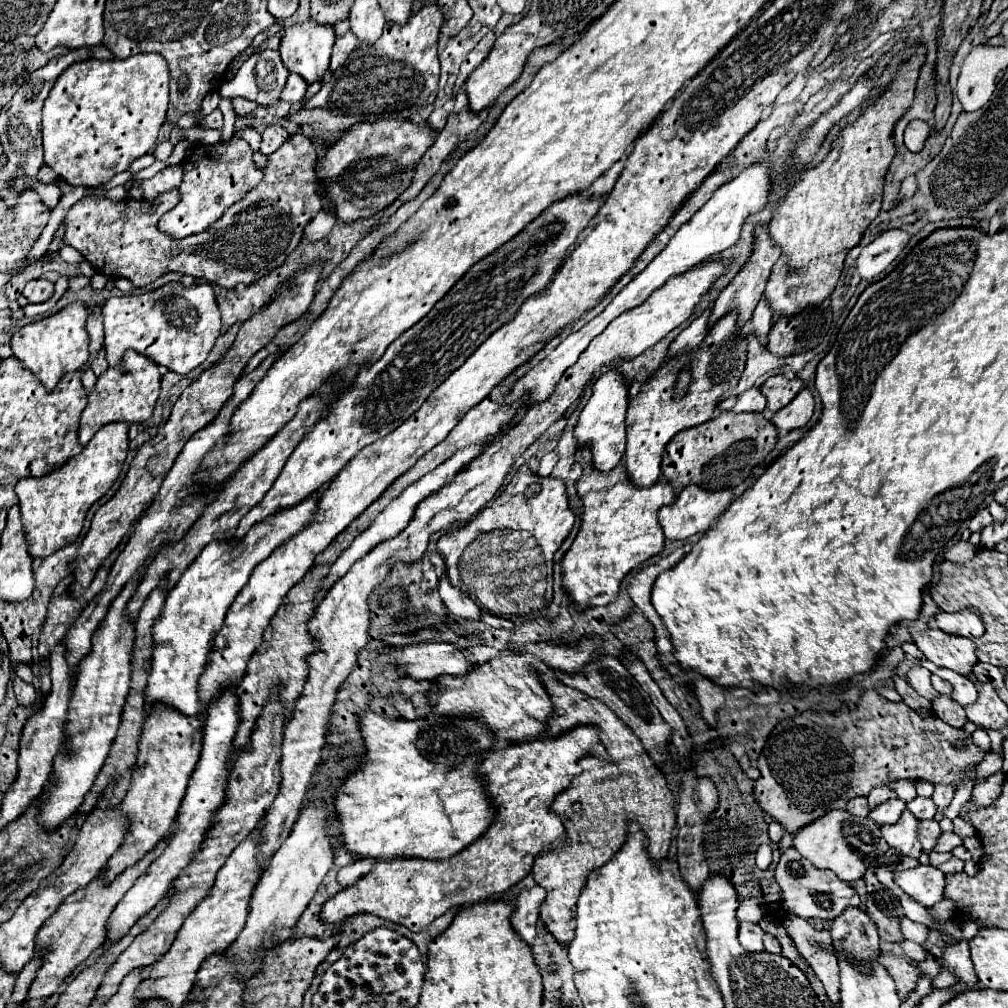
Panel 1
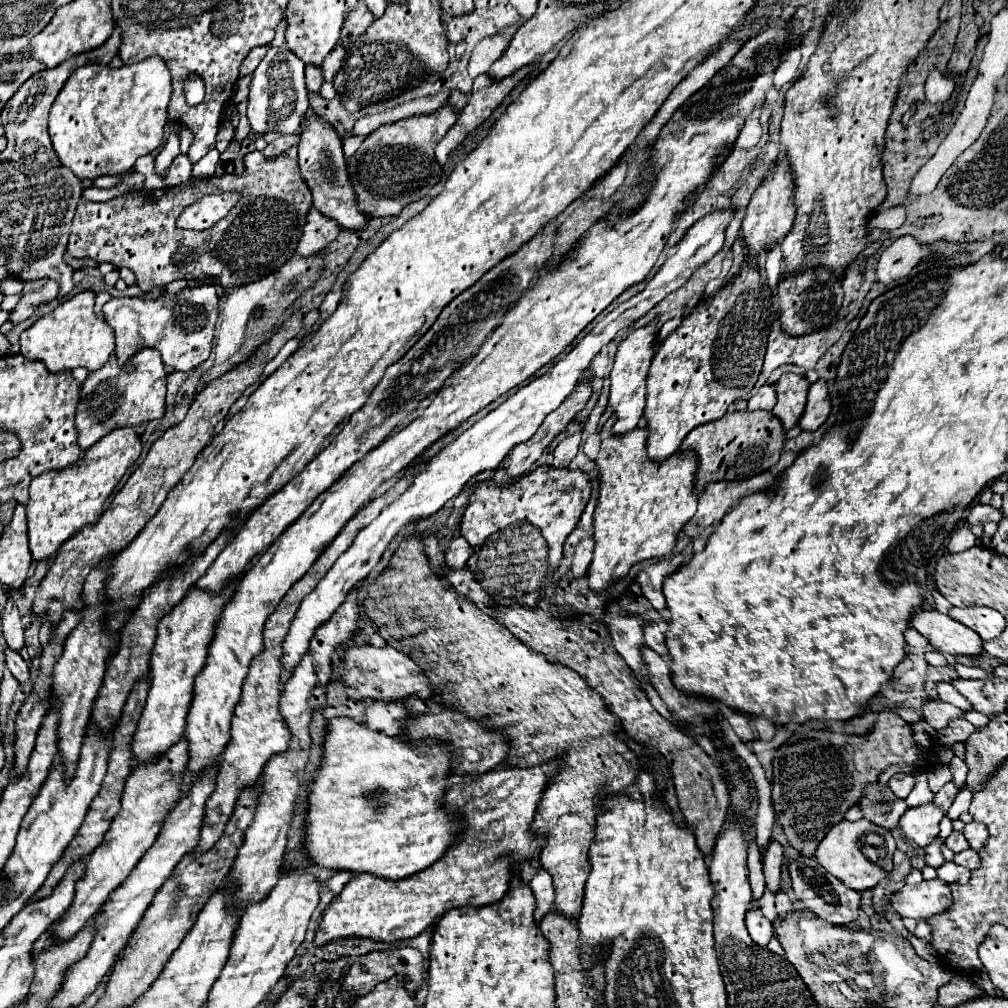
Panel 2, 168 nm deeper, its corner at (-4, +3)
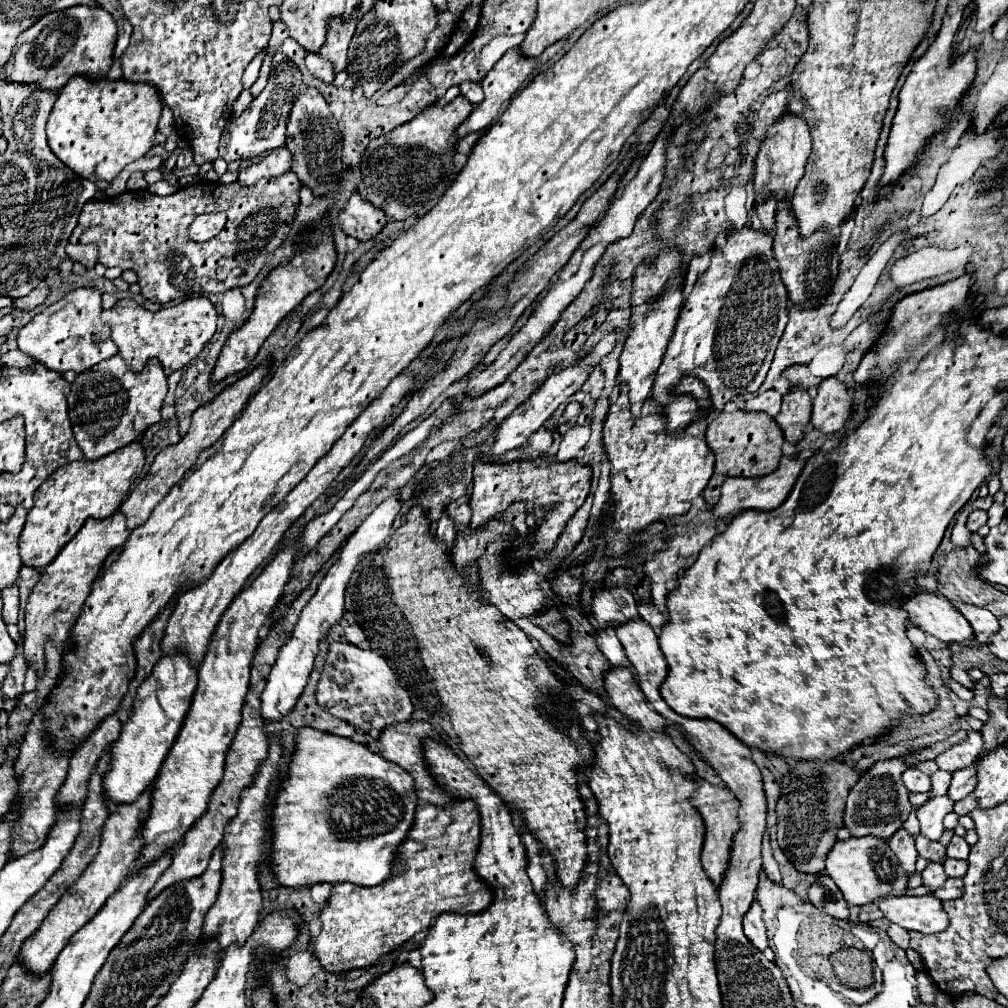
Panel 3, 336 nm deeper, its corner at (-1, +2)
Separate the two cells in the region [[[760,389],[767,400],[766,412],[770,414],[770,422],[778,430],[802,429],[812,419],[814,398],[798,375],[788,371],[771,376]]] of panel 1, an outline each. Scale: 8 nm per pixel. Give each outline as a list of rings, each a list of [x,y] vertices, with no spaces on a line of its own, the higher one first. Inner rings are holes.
[[[789,371],[767,378],[760,388],[767,400],[766,412],[772,414],[787,407],[803,388],[802,379]]]
[[[804,387],[795,399],[787,404],[787,407],[770,414],[770,422],[773,422],[778,430],[787,430],[787,432],[804,428],[813,416],[813,399],[811,391]]]

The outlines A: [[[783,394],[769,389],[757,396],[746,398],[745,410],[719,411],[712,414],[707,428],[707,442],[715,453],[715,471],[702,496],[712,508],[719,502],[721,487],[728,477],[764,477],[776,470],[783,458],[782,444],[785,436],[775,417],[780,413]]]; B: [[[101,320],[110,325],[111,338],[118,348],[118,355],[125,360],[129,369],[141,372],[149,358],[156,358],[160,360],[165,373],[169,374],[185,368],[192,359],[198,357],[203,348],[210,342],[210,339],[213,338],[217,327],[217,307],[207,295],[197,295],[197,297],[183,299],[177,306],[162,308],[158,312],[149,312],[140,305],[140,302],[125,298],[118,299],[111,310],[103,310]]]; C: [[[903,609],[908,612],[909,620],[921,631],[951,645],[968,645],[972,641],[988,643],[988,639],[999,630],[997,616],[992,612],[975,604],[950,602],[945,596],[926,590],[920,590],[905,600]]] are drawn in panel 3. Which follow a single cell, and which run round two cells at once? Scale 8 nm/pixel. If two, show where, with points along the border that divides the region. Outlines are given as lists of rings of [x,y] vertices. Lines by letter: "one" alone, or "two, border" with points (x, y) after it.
A: two, border (745, 410), (763, 411), (774, 418)
B: one
C: two, border (955, 603), (954, 606), (972, 628), (975, 640)

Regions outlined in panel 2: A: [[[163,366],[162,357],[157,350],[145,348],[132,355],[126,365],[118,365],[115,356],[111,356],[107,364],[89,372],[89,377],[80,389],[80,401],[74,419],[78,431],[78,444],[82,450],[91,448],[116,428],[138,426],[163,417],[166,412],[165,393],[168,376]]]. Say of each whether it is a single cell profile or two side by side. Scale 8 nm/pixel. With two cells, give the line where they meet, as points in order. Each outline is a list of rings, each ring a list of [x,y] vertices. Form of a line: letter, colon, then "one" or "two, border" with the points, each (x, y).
A: one

